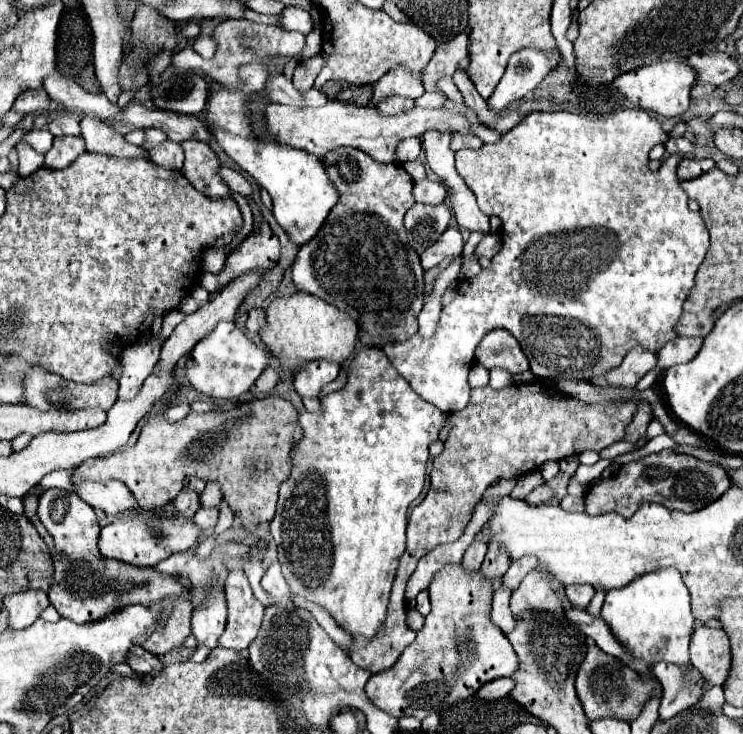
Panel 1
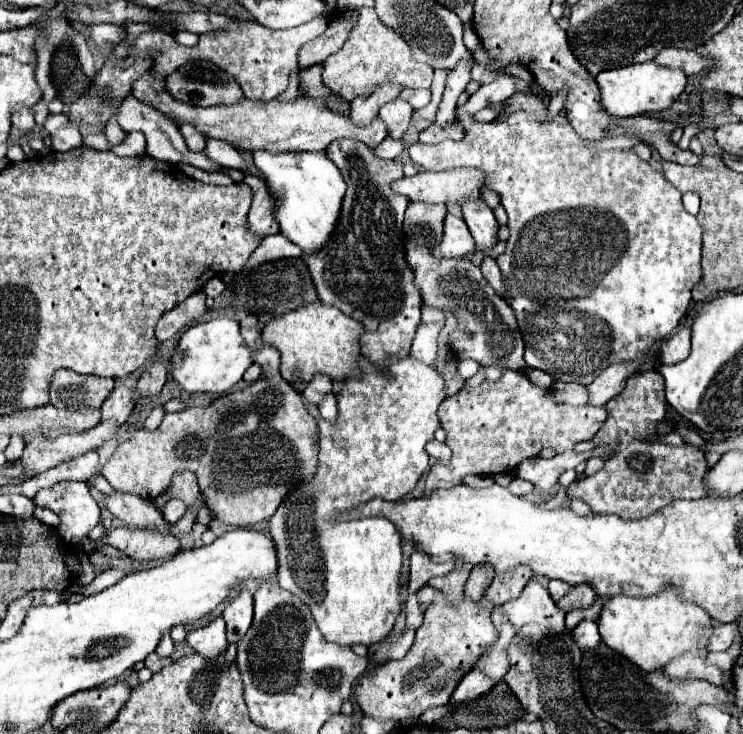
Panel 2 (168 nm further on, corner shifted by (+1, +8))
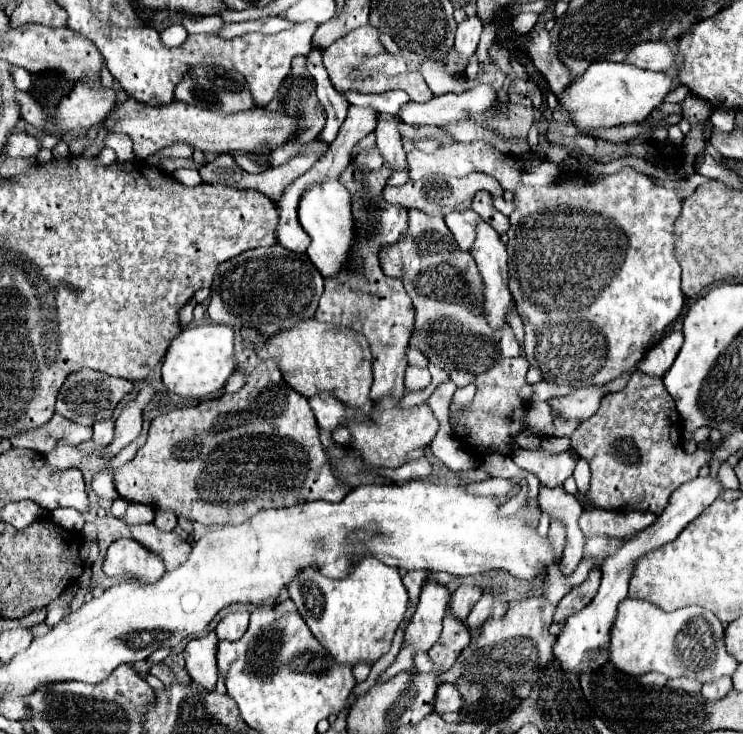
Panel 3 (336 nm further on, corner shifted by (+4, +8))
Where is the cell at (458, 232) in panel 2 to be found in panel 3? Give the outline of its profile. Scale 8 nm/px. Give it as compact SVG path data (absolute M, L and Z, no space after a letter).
M471 209L453 211L445 215L445 223L453 233L453 239L457 241L461 251L469 251L475 241L475 221L479 221L479 215Z

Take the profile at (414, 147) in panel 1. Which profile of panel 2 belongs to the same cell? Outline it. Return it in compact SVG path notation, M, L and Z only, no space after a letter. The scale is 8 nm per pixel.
M386 137L386 139L384 139L378 147L374 147L372 151L374 151L374 155L378 155L380 159L396 159L402 149L404 149L404 141L402 141L402 139L394 141L394 139Z

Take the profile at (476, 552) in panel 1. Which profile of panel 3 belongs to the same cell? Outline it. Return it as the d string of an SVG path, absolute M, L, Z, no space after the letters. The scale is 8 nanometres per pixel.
M447 605L447 613L445 613L445 619L443 619L443 633L441 633L439 641L433 645L433 649L429 651L429 655L437 665L447 667L449 657L451 659L457 657L457 653L461 653L469 645L469 641L471 639L469 639L465 623L459 621Z

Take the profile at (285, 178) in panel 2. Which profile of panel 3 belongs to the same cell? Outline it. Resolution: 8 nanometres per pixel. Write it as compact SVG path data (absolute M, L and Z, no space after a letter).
M325 179L317 185L311 185L299 199L299 223L305 233L311 237L307 255L311 263L321 271L323 277L333 277L351 249L353 225L351 225L351 197L349 191L339 183L339 179Z

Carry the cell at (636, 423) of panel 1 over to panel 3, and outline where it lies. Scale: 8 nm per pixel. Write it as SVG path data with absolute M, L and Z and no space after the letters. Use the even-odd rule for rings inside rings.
M639 369L633 371L623 391L609 393L603 399L599 411L583 421L577 433L571 435L573 451L587 459L591 467L587 501L609 511L637 509L659 515L667 507L671 493L697 477L699 469L711 459L714 449L697 448L695 453L687 453L681 443L681 429L673 423L669 413L675 413L675 403L661 377L651 377ZM621 447L625 449L625 457L641 459L647 455L647 461L617 461Z

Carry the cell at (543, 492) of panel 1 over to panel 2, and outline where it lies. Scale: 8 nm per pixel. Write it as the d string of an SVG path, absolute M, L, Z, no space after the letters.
M514 477L512 483L508 485L508 489L510 489L514 495L526 495L526 493L532 491L532 485L530 485L530 481L524 481L524 479L520 479L520 477Z

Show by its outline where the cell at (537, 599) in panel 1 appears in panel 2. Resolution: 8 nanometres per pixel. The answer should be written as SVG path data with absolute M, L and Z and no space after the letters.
M528 581L518 599L502 605L502 613L508 617L508 621L514 627L514 639L510 641L510 647L508 647L510 667L516 667L520 673L528 673L532 669L530 655L534 655L534 649L538 649L538 645L546 637L552 637L554 633L564 631L564 613L552 601L548 589L544 589L538 581Z

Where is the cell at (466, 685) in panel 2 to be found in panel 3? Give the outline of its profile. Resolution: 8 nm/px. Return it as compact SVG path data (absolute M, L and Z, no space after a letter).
M443 683L439 693L435 695L435 711L447 713L447 711L459 711L463 705L461 693L457 691L455 683Z

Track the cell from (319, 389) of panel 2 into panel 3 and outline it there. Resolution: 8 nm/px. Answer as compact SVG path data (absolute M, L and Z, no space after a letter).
M331 393L313 395L313 397L309 399L309 405L311 405L313 413L315 413L315 419L317 419L319 427L325 429L325 431L329 431L329 433L331 433L337 425L341 425L341 423L345 421L345 417L347 417L345 405L343 405L337 397L333 397Z

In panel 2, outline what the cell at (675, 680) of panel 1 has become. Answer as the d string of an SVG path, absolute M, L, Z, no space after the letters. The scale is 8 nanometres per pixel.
M686 655L682 659L676 659L666 665L664 673L672 679L684 681L684 679L706 679L708 683L722 685L722 671L718 667L712 667L706 663L706 659L698 659L694 655Z

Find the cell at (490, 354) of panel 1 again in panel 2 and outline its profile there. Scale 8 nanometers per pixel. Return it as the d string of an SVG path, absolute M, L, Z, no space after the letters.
M410 203L404 215L406 263L414 273L414 285L422 295L422 303L428 307L450 311L464 321L468 335L454 341L452 345L452 351L458 359L474 359L482 367L498 365L514 371L526 369L526 363L522 359L524 343L514 311L500 295L496 295L496 291L484 279L480 267L474 265L470 259L444 263L442 259L432 255L434 247L442 241L444 215L446 205L428 203Z

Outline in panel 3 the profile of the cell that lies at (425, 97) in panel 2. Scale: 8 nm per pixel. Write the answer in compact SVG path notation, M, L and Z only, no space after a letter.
M387 91L387 93L379 93L379 95L359 95L359 93L345 93L345 97L349 99L351 105L367 105L377 109L379 113L391 113L397 115L401 111L401 105L411 101L409 95L405 91Z

